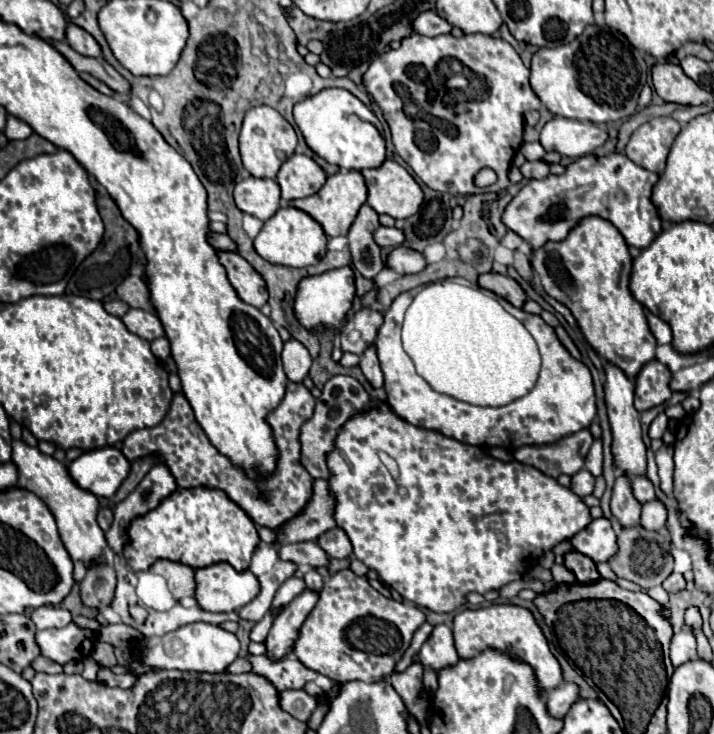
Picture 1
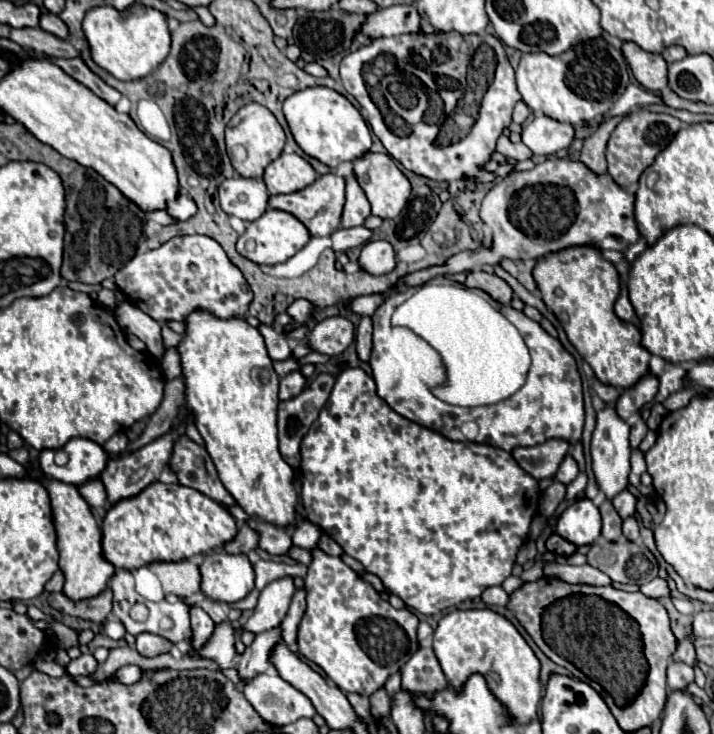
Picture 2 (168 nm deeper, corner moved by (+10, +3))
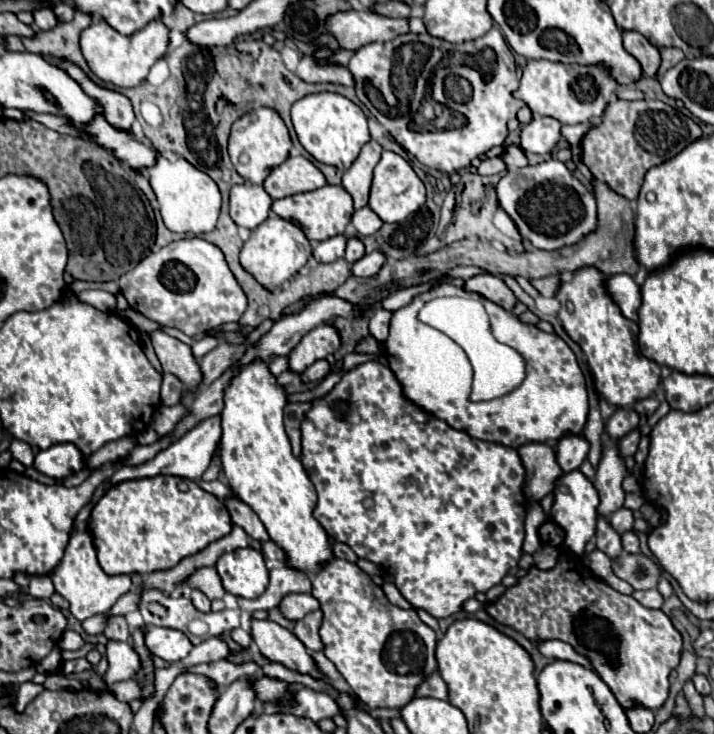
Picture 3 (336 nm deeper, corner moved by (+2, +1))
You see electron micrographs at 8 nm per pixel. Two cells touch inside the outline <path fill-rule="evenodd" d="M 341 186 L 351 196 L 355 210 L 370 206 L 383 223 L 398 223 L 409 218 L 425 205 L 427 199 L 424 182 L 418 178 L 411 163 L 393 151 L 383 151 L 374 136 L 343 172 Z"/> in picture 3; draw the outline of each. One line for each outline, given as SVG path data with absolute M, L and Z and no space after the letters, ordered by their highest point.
M373 136L368 143L362 146L354 163L347 168L346 172L343 172L341 186L351 196L355 210L368 206L373 171L382 153L382 147Z
M384 150L373 171L368 206L383 223L398 223L416 214L425 205L427 192L411 163L393 151Z

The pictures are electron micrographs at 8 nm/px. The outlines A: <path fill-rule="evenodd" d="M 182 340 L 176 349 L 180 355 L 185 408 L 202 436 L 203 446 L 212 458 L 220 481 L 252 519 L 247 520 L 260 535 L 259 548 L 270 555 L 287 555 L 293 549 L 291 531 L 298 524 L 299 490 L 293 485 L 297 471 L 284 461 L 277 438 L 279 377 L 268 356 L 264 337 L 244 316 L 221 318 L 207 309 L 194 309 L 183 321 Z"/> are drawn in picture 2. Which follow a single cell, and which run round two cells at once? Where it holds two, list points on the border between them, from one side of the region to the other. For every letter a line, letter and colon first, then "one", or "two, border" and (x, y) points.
A: two, border (252, 518), (258, 518), (275, 526), (290, 529)

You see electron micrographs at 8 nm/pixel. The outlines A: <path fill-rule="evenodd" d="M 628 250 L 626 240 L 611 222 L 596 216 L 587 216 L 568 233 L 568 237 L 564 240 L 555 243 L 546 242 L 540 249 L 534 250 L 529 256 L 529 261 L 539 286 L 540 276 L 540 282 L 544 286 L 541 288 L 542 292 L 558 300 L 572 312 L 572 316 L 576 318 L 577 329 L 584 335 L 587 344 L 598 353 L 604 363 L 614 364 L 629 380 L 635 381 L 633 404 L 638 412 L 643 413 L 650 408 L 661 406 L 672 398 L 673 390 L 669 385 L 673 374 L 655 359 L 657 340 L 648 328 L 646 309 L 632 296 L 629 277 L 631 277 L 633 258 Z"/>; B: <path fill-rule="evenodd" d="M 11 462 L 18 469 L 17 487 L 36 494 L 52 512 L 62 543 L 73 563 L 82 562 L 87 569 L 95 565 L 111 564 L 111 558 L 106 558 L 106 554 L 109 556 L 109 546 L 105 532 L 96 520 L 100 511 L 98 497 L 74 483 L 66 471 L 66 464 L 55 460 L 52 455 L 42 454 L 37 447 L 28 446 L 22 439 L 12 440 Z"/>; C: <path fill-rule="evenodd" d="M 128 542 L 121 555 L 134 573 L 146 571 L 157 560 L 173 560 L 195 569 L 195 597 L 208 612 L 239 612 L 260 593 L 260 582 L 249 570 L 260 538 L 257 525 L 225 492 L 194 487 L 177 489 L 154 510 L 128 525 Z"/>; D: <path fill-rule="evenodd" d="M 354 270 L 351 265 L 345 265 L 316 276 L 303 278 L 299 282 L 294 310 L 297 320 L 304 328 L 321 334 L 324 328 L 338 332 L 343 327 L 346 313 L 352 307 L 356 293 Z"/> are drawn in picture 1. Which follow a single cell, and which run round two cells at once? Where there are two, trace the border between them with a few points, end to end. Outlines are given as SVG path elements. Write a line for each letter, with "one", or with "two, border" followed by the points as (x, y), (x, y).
A: two, border (654, 359), (649, 360), (639, 370), (634, 379)
B: one
C: two, border (195, 569), (217, 561), (227, 561), (238, 571), (247, 569)
D: one

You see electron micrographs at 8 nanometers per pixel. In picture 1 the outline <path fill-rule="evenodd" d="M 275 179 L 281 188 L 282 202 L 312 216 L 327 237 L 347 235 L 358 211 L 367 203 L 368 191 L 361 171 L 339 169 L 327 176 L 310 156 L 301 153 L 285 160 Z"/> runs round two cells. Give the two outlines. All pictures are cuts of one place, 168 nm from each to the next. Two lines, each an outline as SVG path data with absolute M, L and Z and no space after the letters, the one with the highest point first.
M304 154L290 156L280 166L277 178L284 204L290 200L307 198L322 189L326 182L326 173L321 166Z
M339 169L336 174L326 177L326 182L319 192L307 198L290 200L287 205L312 216L322 226L327 237L336 237L347 235L347 232L350 231L350 226L358 211L362 205L367 203L367 195L368 191L361 171Z

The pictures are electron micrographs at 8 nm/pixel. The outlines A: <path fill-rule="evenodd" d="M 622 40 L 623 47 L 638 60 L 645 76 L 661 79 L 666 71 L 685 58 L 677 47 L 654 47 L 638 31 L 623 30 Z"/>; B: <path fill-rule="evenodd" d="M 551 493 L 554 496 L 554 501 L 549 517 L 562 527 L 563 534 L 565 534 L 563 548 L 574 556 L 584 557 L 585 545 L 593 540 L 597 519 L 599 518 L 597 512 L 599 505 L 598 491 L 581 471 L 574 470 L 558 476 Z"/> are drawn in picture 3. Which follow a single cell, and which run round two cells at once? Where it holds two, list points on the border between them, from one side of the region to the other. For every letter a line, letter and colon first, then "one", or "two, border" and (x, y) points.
A: two, border (659, 48), (659, 63), (655, 72), (656, 76)
B: one

